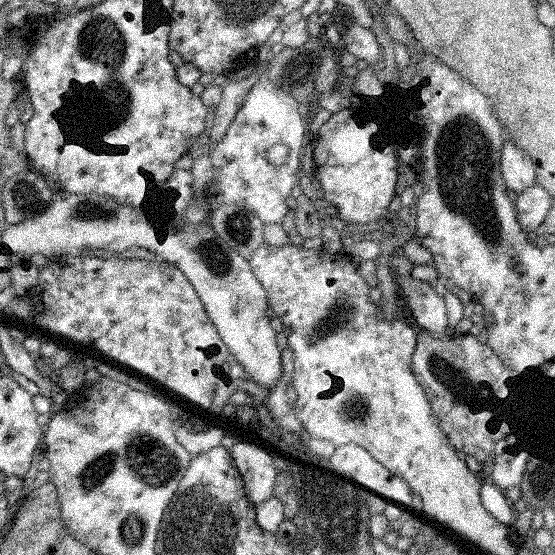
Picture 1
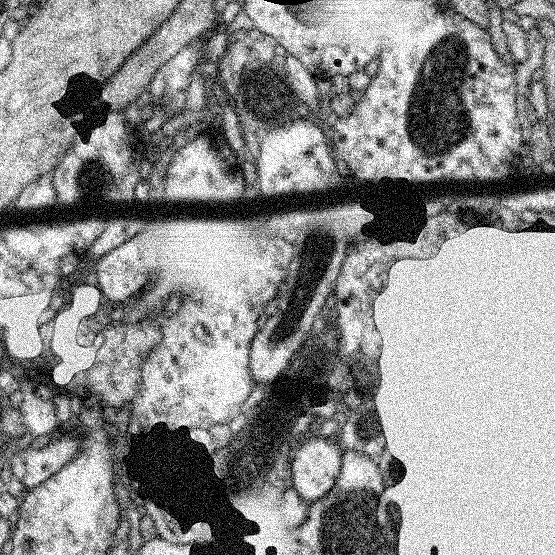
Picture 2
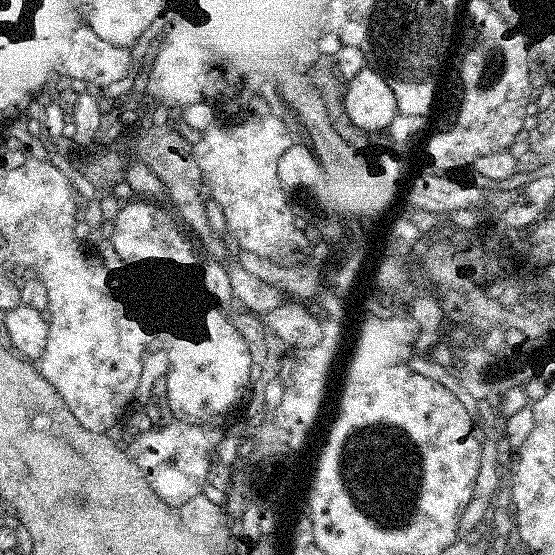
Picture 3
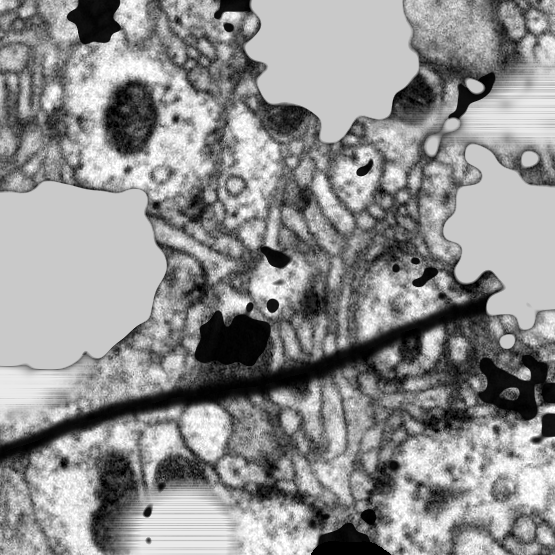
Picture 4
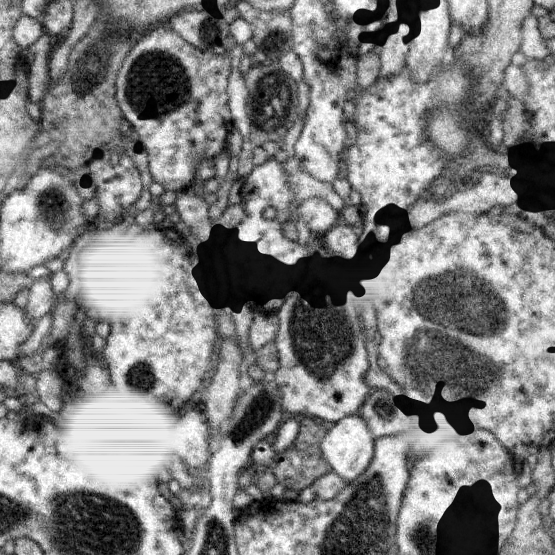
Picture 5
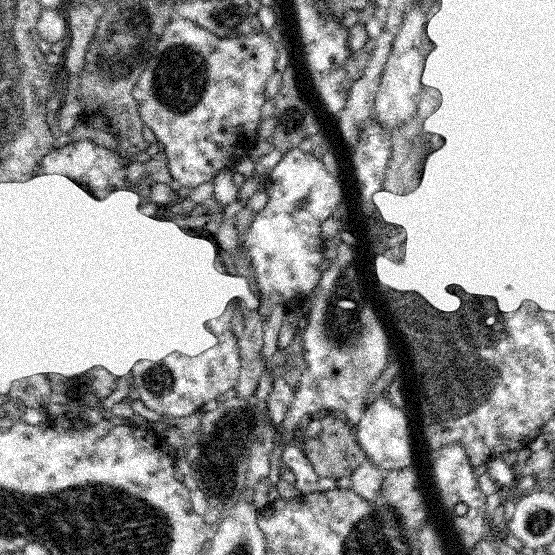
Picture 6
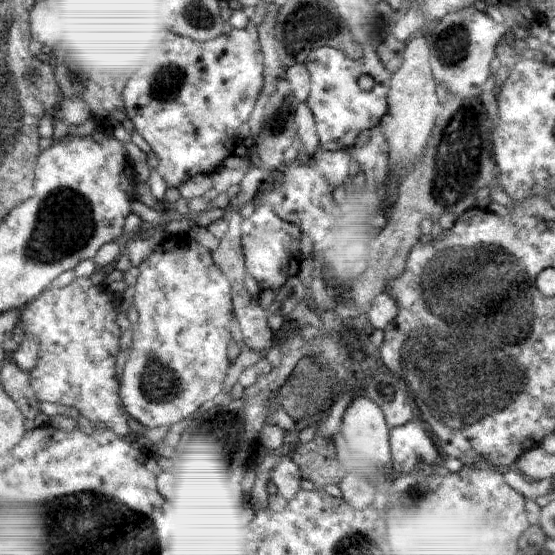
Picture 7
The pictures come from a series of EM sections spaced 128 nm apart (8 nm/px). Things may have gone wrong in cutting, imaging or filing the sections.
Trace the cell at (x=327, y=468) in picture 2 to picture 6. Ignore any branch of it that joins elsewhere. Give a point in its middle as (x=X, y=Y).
(x=383, y=435)

